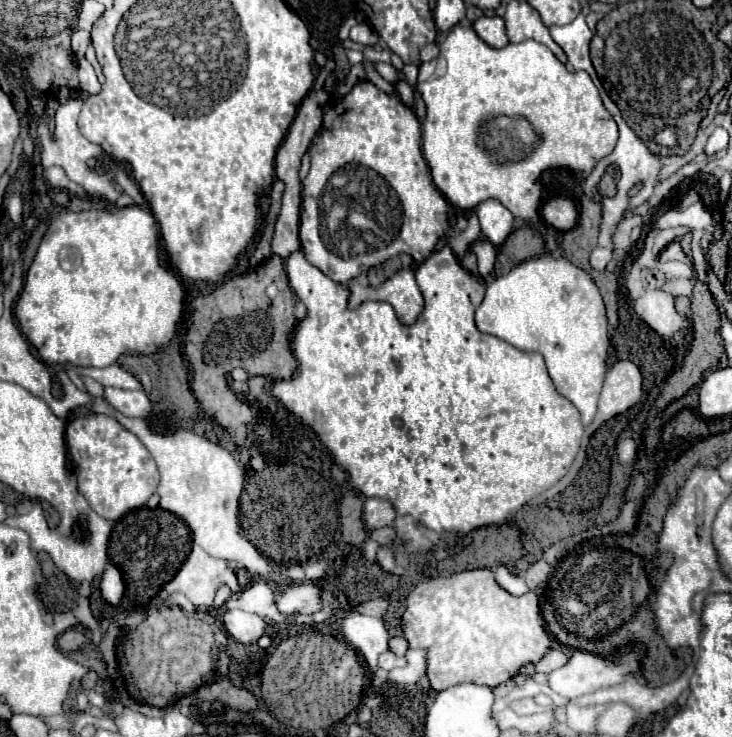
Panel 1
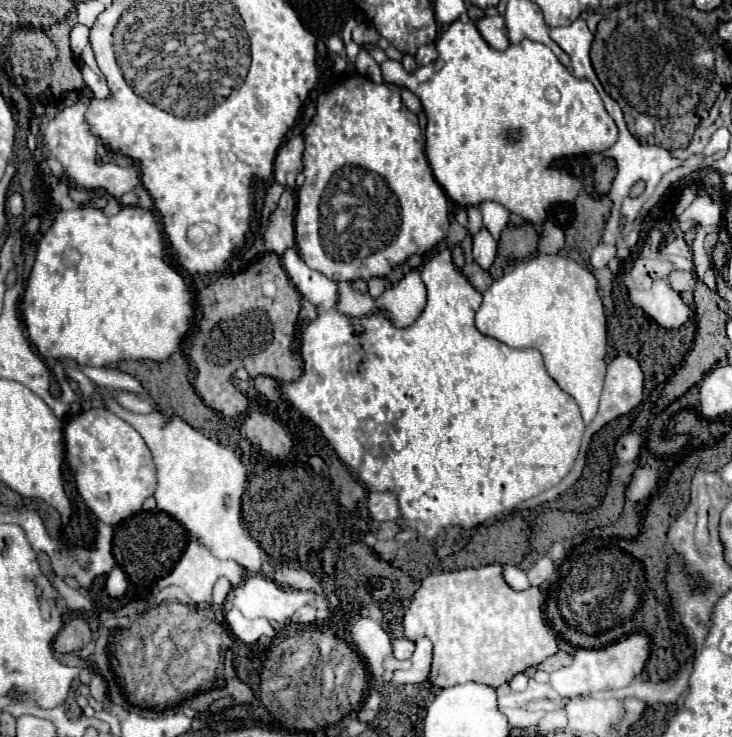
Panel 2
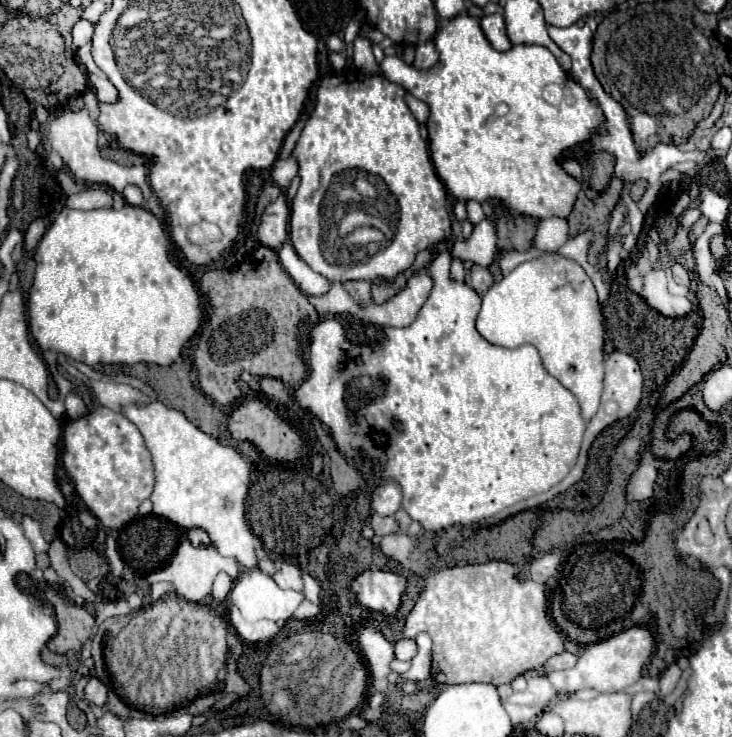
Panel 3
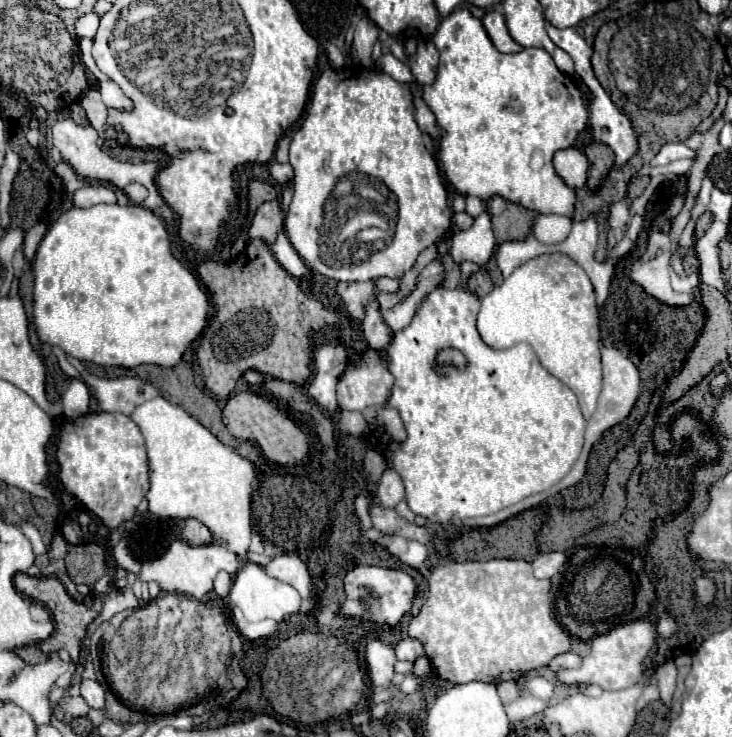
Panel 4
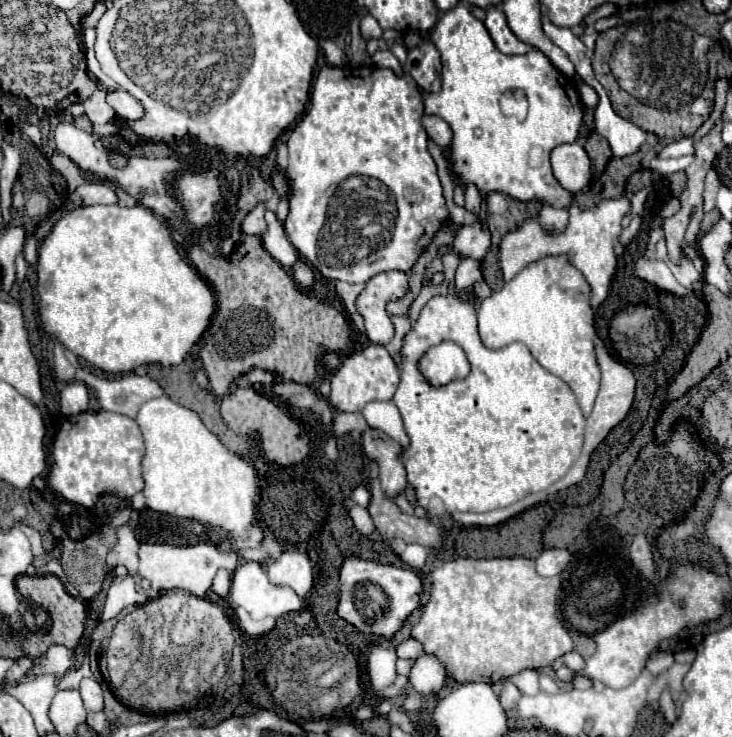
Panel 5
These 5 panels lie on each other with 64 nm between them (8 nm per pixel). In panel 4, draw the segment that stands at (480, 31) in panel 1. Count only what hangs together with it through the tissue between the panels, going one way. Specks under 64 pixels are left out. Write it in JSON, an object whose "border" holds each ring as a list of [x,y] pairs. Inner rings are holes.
{"border":[[[488,12],[484,18],[482,18],[482,24],[492,40],[492,44],[500,50],[500,52],[518,52],[522,50],[520,44],[516,44],[512,40],[512,36],[508,34],[506,30],[506,24],[504,24],[504,16],[500,12]]]}

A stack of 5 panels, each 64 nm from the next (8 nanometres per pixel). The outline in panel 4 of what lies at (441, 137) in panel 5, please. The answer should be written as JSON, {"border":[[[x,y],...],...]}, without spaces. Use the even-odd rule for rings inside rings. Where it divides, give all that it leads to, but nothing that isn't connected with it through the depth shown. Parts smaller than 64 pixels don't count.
{"border":[[[414,94],[414,118],[416,118],[416,124],[424,130],[424,132],[428,132],[434,140],[438,140],[438,136],[440,136],[440,128],[438,128],[438,124],[436,124],[436,118],[434,118],[434,114],[430,112],[430,108],[426,106],[426,102],[418,96],[418,94]]]}

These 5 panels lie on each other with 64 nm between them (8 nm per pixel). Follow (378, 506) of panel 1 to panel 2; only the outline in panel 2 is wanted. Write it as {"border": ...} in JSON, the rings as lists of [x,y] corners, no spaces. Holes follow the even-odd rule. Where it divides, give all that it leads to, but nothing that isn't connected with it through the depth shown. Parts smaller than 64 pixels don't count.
{"border":[[[372,492],[368,496],[368,510],[372,520],[378,522],[394,522],[400,516],[396,496],[392,496],[390,492]]]}

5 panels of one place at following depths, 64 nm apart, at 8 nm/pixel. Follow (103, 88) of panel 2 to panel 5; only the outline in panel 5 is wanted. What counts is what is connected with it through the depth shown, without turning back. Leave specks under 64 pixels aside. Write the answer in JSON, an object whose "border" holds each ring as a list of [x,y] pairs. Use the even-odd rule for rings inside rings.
{"border":[[[108,90],[106,92],[106,102],[114,108],[114,112],[122,118],[128,120],[138,120],[142,116],[142,108],[138,104],[136,98],[132,98],[128,92],[124,90]]]}

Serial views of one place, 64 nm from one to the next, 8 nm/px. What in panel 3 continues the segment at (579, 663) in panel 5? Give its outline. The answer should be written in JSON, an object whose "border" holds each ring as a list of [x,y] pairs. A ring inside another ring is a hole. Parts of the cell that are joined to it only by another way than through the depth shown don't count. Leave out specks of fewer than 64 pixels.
{"border":[[[560,652],[556,656],[552,656],[546,664],[544,664],[544,670],[546,672],[552,672],[552,670],[564,670],[564,668],[572,668],[576,664],[576,656],[570,654],[570,652]]]}

